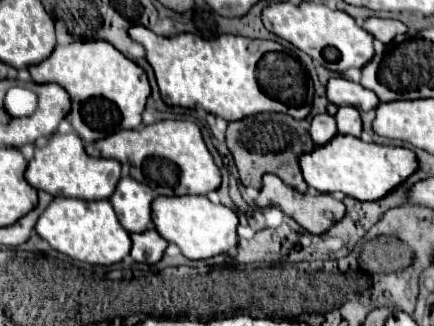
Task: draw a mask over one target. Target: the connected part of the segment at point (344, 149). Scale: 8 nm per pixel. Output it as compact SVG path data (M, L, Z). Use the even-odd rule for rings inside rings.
M338 134L328 144L304 154L300 158L300 168L306 184L318 192L342 192L356 200L378 200L406 182L406 178L418 170L418 160L416 154L406 148L368 144L360 138Z

